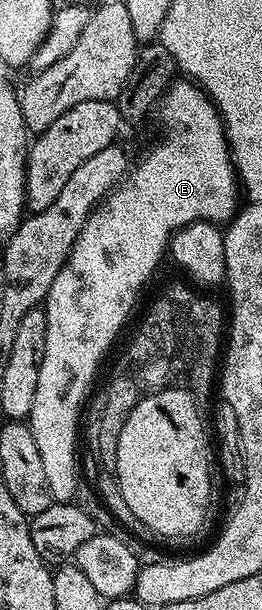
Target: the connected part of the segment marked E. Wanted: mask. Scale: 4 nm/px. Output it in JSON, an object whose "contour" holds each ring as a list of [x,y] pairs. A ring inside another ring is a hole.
{"contour":[[[186,78],[176,79],[158,105],[158,116],[159,124],[163,127],[159,141],[91,213],[79,232],[65,266],[61,266],[57,278],[53,278],[53,286],[45,301],[45,358],[41,358],[41,374],[37,377],[37,395],[33,398],[29,427],[33,442],[37,442],[37,450],[41,454],[45,478],[49,481],[49,494],[55,502],[71,502],[76,499],[75,491],[79,488],[79,456],[75,453],[75,443],[81,440],[79,411],[83,408],[83,399],[95,380],[95,371],[98,370],[103,355],[110,350],[111,343],[126,326],[139,291],[158,270],[163,255],[168,255],[172,235],[198,220],[210,220],[213,224],[222,225],[230,221],[241,204],[241,181],[231,158],[227,129],[223,126],[223,119],[219,117],[218,107],[207,97],[207,93]]]}

